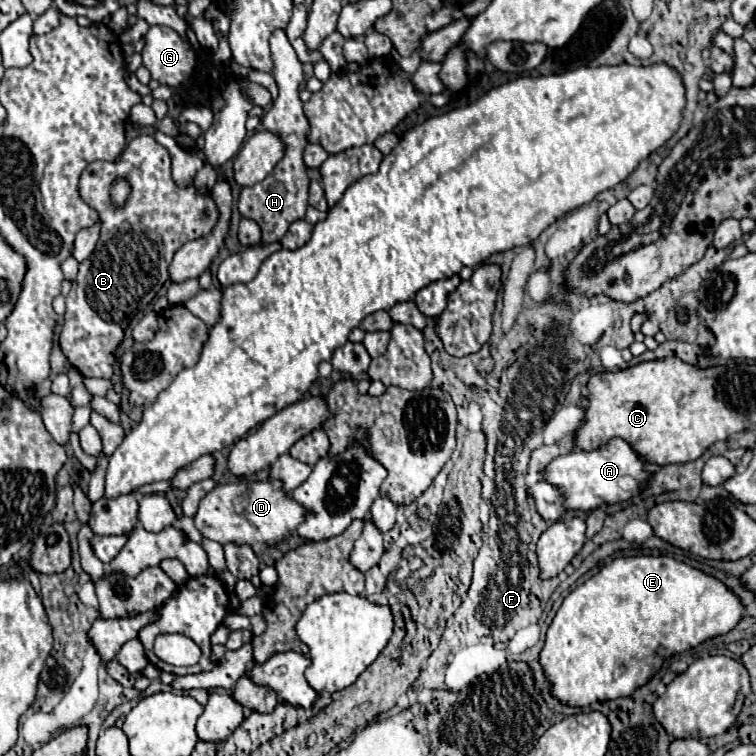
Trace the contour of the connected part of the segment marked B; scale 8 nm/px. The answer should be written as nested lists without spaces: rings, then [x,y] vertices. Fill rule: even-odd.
[[[137,135],[121,153],[121,157],[113,163],[95,161],[91,163],[79,181],[79,193],[83,201],[99,213],[101,219],[101,239],[89,259],[85,259],[79,267],[79,275],[75,279],[75,301],[67,305],[63,315],[63,329],[59,333],[59,349],[69,359],[69,363],[83,377],[111,377],[115,351],[123,341],[125,329],[131,319],[141,313],[161,291],[161,287],[169,281],[169,265],[173,261],[175,251],[191,239],[205,237],[215,227],[219,213],[211,195],[197,195],[197,189],[191,185],[181,189],[171,179],[171,157],[169,151],[159,145],[151,135]],[[115,179],[127,179],[131,183],[131,193],[123,207],[109,207],[109,187]]]

